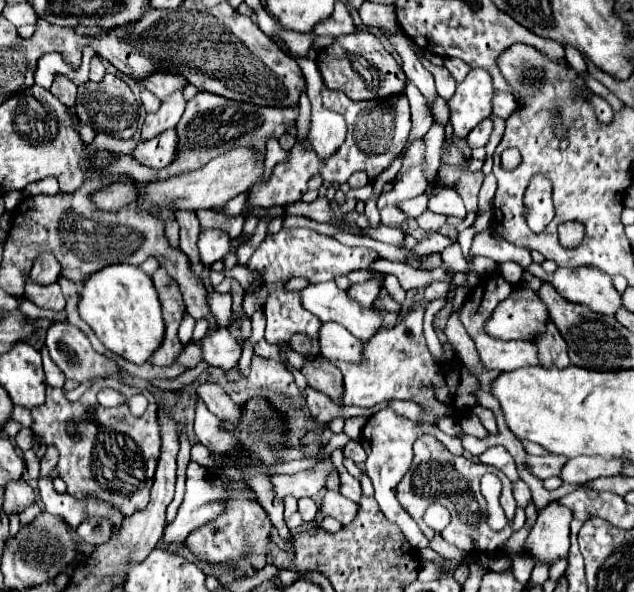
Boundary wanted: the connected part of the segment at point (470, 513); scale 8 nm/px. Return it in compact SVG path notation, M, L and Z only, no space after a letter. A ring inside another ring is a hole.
M421 435L415 441L415 457L413 463L409 467L409 471L405 473L405 477L401 479L401 483L397 485L397 501L401 503L401 507L415 519L415 523L421 527L423 535L427 539L433 539L435 535L441 535L447 543L459 547L461 551L465 551L467 557L501 557L505 551L505 545L509 541L509 537L513 535L513 515L515 515L515 497L511 493L511 481L507 479L505 473L501 473L497 467L493 465L485 465L485 463L471 463L465 457L455 457L451 455L445 445L441 441L437 441L433 435ZM485 473L495 473L501 483L503 483L503 491L501 491L501 507L509 519L507 527L501 531L493 531L487 523L487 501L481 495L479 489L479 481ZM431 503L441 503L443 507L449 509L451 513L451 523L441 531L435 533L431 527L425 525L423 521L423 513Z

